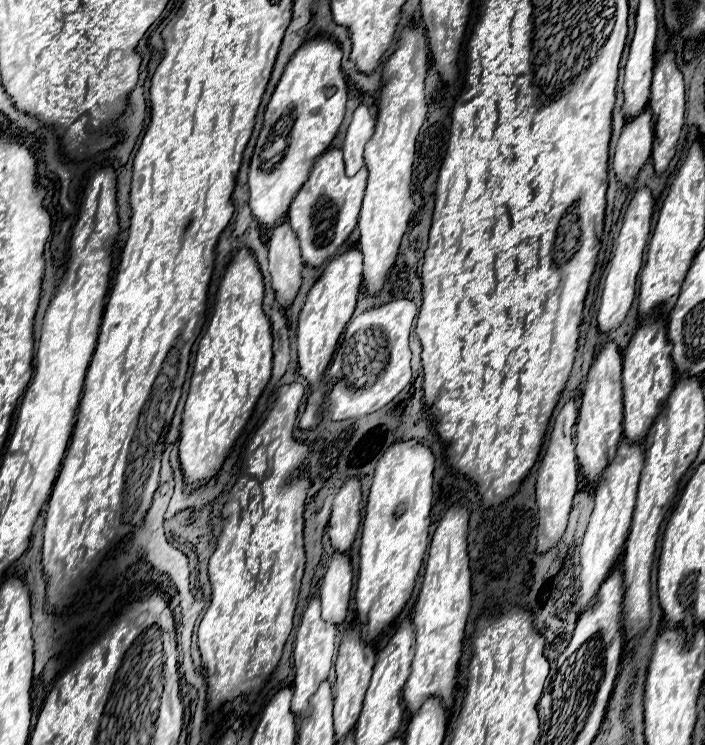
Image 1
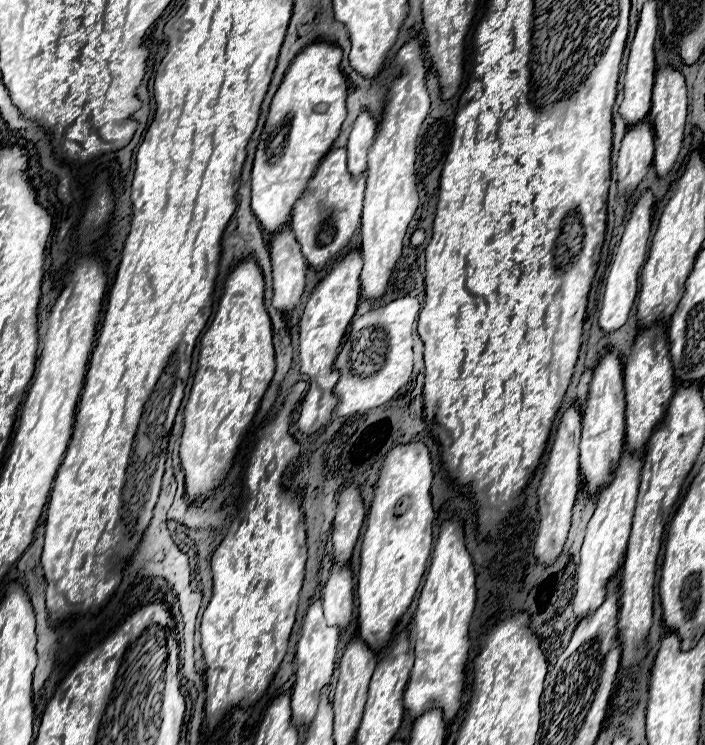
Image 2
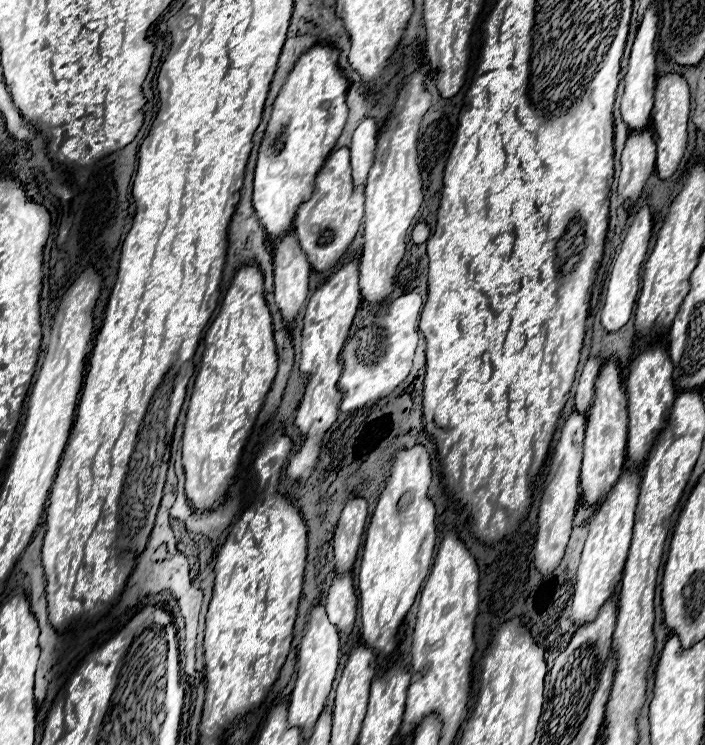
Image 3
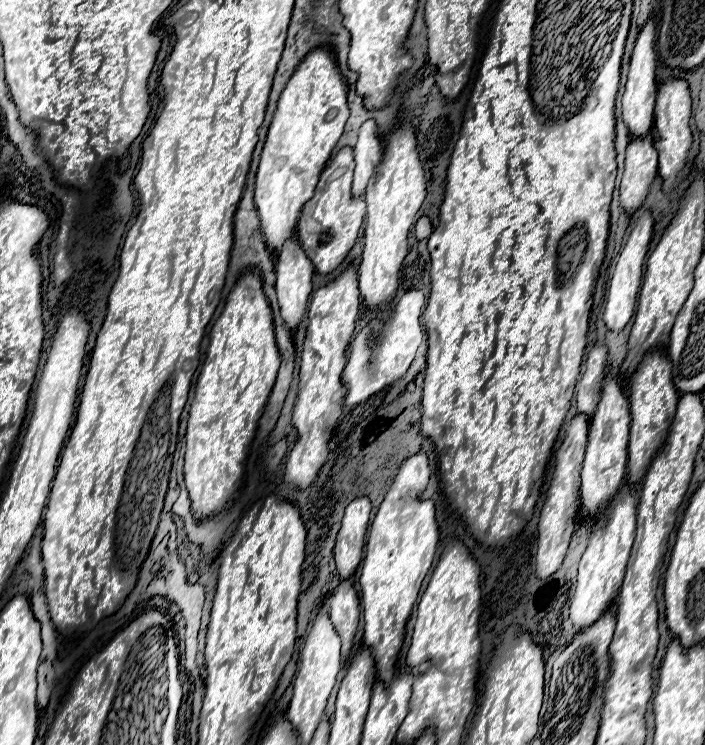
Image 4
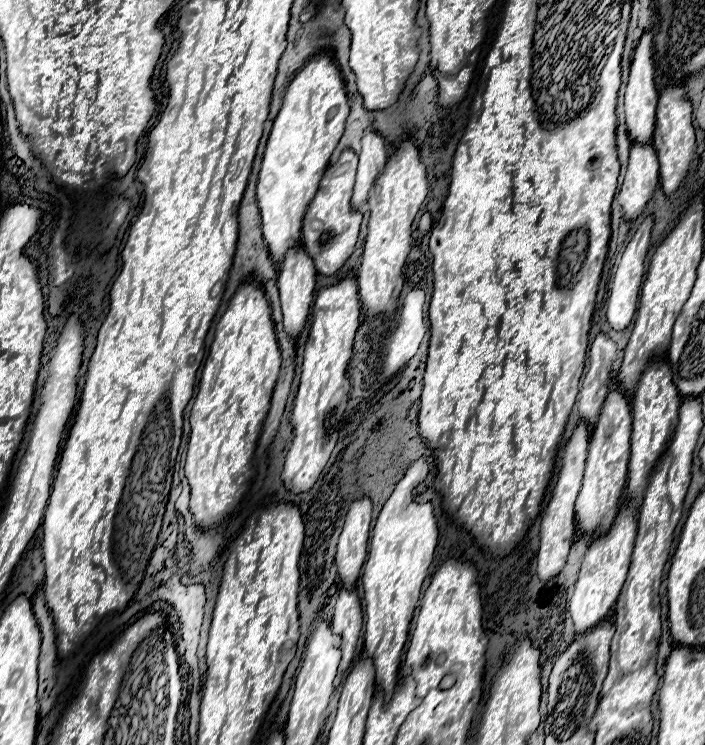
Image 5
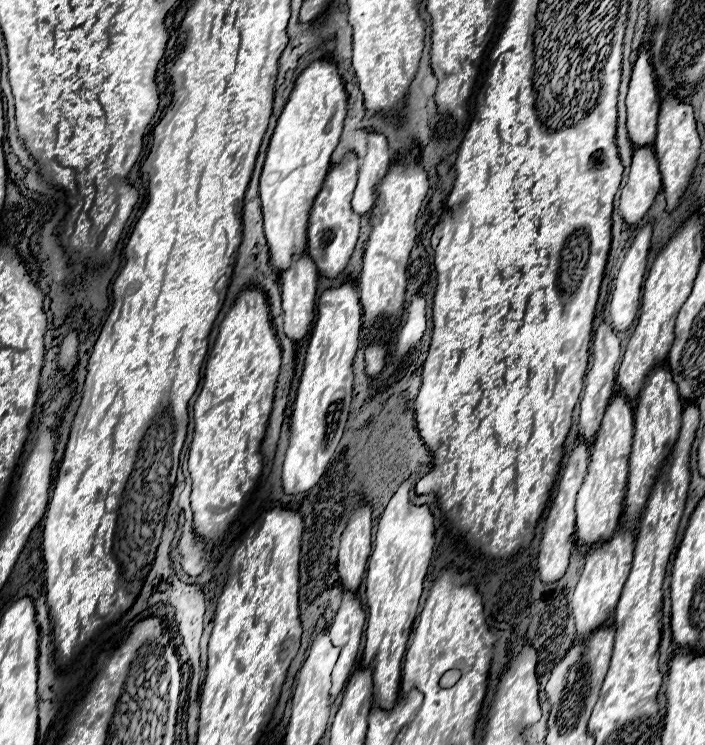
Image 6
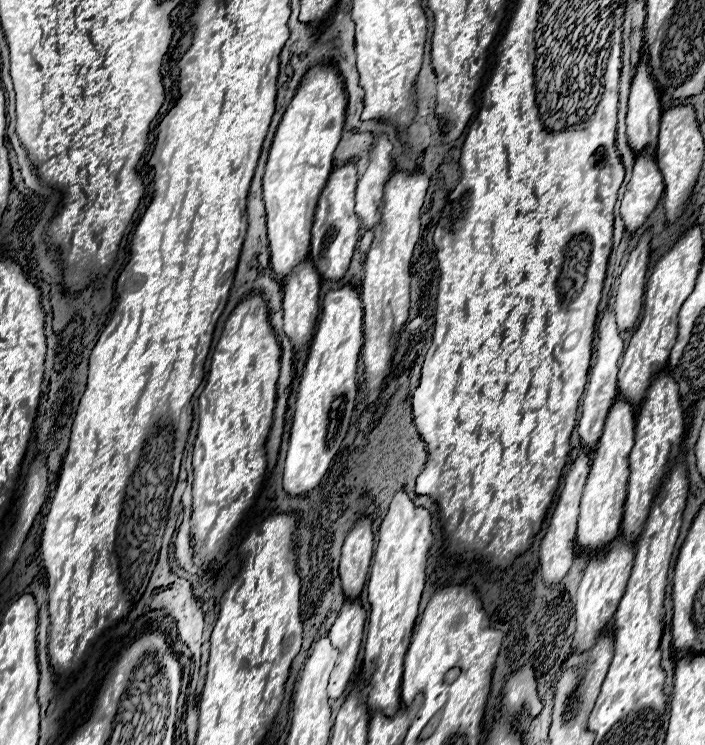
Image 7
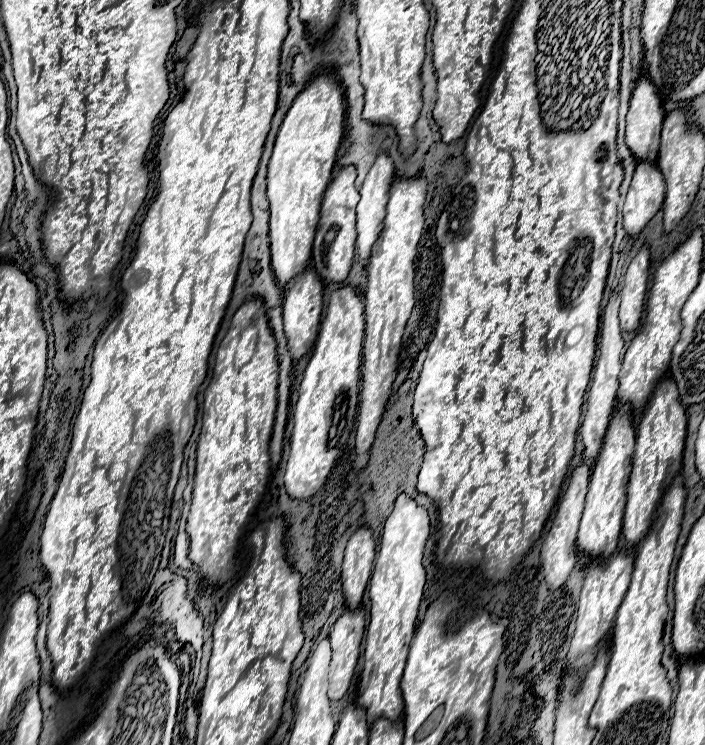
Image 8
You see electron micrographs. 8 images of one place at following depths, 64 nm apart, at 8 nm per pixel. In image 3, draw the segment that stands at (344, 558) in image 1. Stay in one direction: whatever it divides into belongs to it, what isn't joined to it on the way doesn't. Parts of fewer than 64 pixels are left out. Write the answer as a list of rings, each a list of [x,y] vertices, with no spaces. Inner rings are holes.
[[[346,572],[342,576],[336,576],[328,588],[326,594],[326,614],[330,622],[338,628],[342,640],[352,632],[354,620],[356,620],[356,594],[354,594],[354,584],[352,584],[352,574]]]

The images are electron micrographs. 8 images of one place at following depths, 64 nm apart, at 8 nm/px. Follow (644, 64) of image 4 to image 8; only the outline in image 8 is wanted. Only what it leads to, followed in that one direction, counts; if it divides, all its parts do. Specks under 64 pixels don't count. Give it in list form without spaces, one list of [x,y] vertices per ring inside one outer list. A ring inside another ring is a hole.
[[[642,74],[632,92],[626,116],[626,144],[638,160],[656,160],[664,116],[666,112],[662,110],[656,86]]]

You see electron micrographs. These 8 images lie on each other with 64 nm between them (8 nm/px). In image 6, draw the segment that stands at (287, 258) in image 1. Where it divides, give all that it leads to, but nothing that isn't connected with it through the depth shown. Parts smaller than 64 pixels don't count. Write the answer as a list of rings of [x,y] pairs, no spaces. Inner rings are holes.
[[[296,256],[294,262],[282,272],[282,310],[284,310],[284,332],[292,340],[302,340],[314,320],[316,282],[318,270],[308,256]]]

